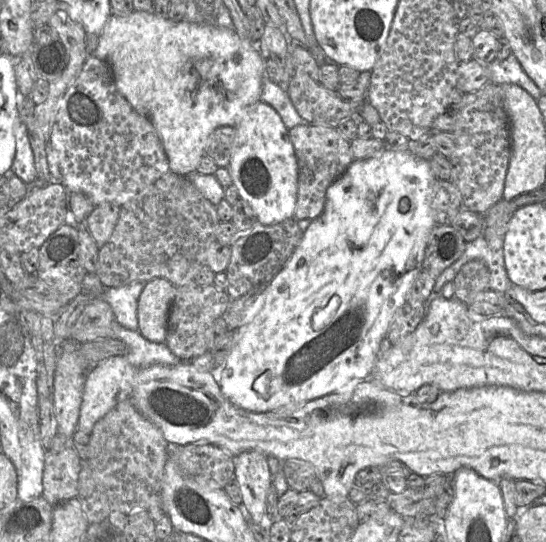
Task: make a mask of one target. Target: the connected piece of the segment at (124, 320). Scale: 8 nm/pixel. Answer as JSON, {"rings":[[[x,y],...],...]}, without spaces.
{"rings":[[[133,282],[121,287],[107,288],[100,296],[111,306],[118,324],[126,329],[138,330],[137,305],[144,285],[143,282]]]}

